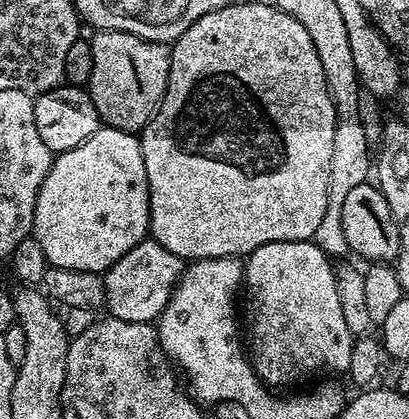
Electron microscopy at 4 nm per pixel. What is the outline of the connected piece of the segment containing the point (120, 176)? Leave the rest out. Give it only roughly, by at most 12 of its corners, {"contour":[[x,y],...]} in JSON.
{"contour":[[137,134],[59,151],[32,237],[51,267],[105,273],[150,229]]}

